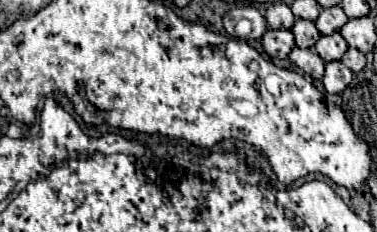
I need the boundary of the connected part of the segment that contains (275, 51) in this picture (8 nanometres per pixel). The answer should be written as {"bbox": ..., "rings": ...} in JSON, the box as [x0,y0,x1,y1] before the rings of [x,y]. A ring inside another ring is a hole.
{"bbox":[261,30,295,60],"rings":[[[267,30],[265,36],[263,36],[263,40],[261,40],[261,44],[263,44],[263,50],[265,50],[273,60],[275,60],[275,58],[283,60],[283,58],[287,58],[289,52],[293,50],[295,38],[293,38],[291,30]]]}

